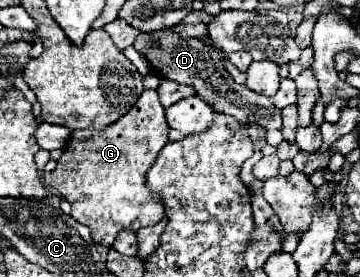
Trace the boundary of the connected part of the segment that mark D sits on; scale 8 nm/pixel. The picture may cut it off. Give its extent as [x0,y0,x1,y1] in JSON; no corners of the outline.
[135,31,281,129]

